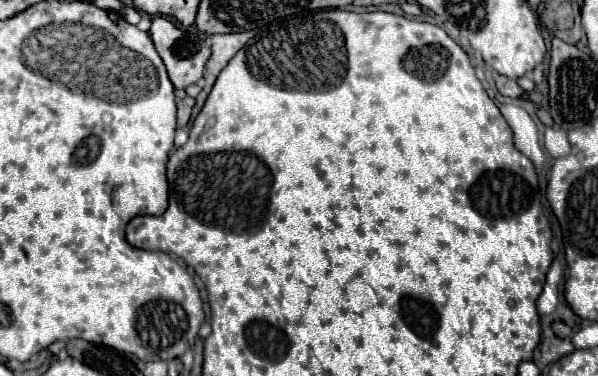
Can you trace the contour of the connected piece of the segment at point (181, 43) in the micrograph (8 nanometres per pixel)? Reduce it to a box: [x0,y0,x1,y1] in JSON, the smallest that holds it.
[149,16,211,88]

